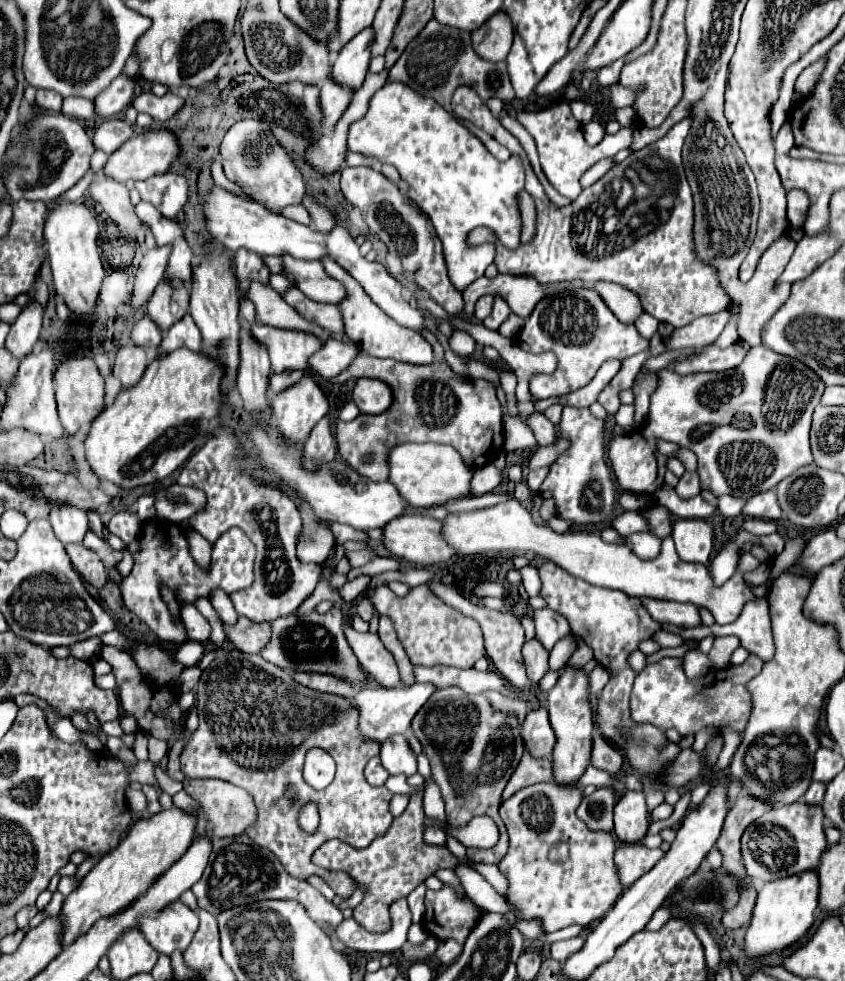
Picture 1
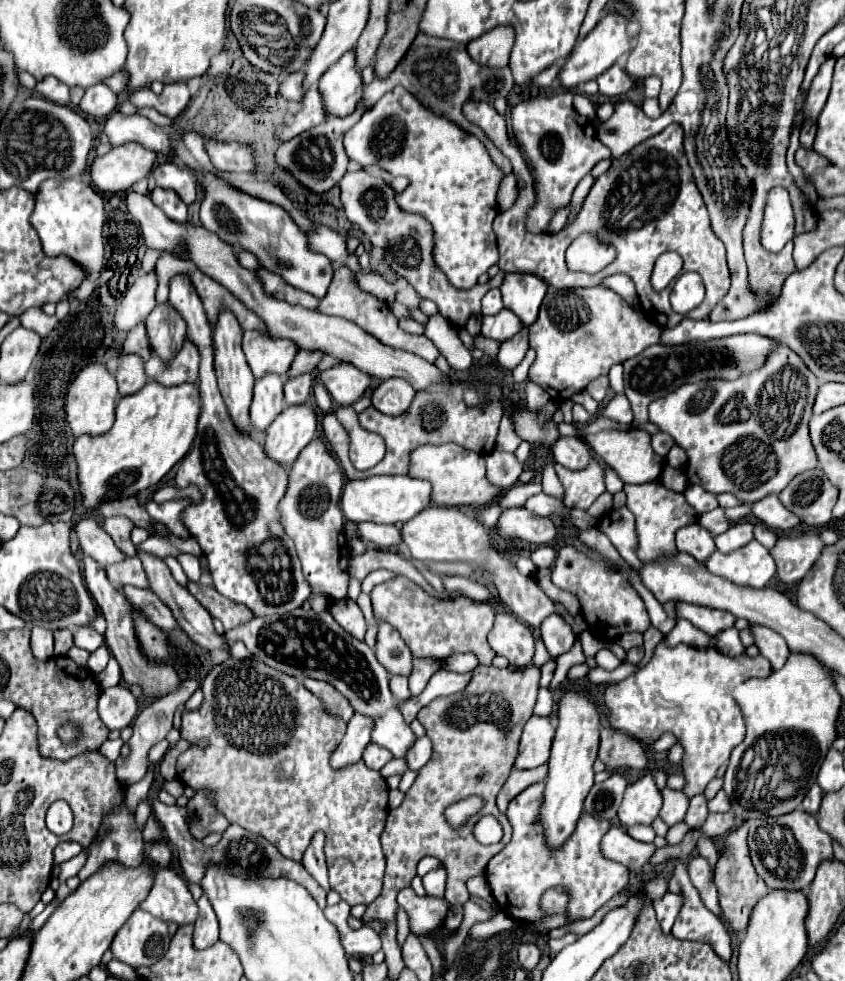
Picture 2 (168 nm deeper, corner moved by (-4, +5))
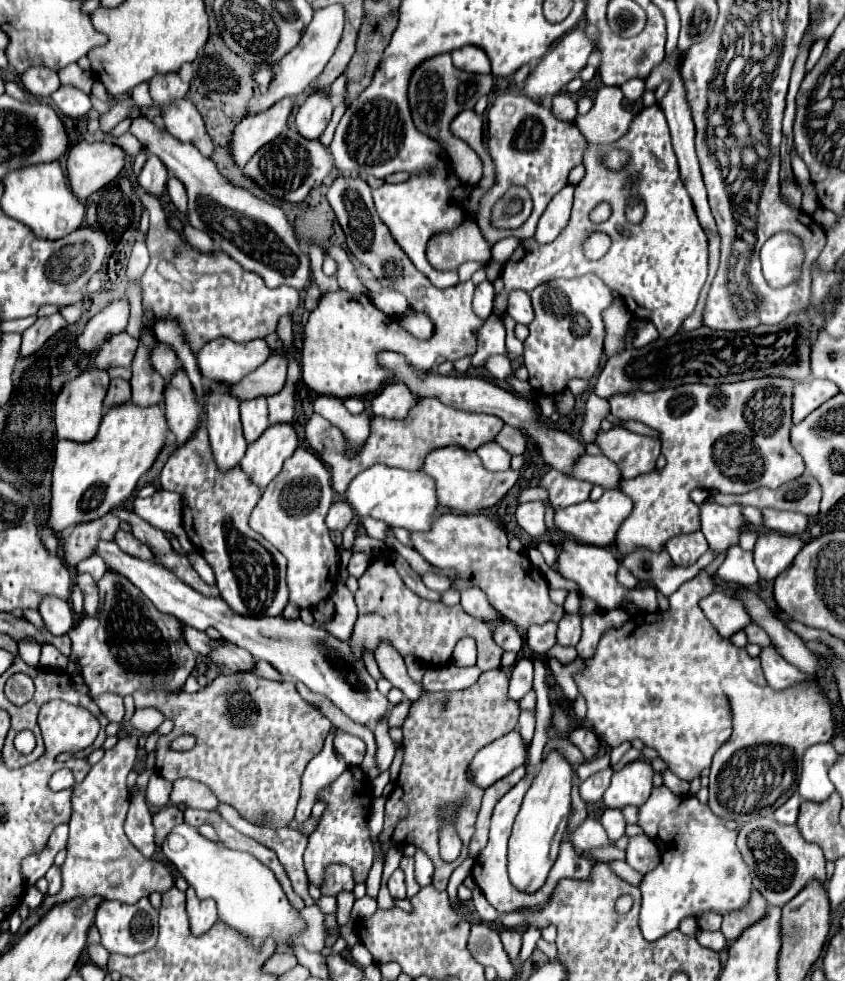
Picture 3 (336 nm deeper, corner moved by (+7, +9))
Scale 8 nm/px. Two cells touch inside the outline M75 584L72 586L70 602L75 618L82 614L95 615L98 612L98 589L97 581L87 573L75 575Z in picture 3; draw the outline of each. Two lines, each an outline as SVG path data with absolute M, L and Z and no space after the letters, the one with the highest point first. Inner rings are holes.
M87 573L75 575L75 585L81 589L84 596L84 614L95 615L98 612L98 589L97 581Z
M75 584L72 586L71 595L69 595L68 602L70 602L75 618L81 617L84 613L84 596L81 593L81 589L79 589L79 587Z

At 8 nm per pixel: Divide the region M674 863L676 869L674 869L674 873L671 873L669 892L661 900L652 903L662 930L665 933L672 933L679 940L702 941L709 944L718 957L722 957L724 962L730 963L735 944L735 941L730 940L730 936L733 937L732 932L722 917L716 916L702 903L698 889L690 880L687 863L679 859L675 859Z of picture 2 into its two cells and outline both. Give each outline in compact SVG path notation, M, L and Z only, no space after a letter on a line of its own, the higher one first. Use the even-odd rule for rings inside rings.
M675 859L674 863L676 869L674 869L674 873L671 873L669 891L683 898L683 903L677 920L673 924L671 933L675 938L679 938L679 940L702 941L709 944L718 957L722 957L724 962L730 963L733 946L735 944L735 941L732 942L732 940L730 940L730 936L733 937L732 932L730 932L722 917L716 916L714 912L708 910L702 903L698 889L693 886L690 880L687 863L679 859Z
M670 891L661 900L652 903L658 922L665 933L671 933L673 924L682 908L682 903L683 898L678 894L670 893Z

